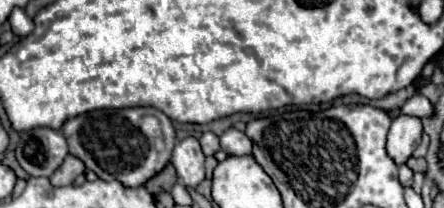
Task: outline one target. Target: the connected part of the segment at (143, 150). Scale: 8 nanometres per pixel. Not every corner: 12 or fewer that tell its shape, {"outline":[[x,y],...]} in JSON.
{"outline":[[157,108],[93,110],[63,128],[101,180],[143,186],[171,160]]}

